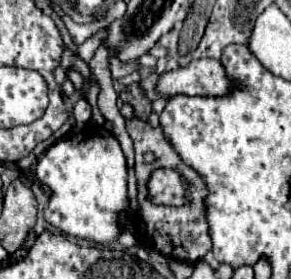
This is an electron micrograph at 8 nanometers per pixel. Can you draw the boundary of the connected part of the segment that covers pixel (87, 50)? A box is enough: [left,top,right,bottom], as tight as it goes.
[81,30,107,64]

